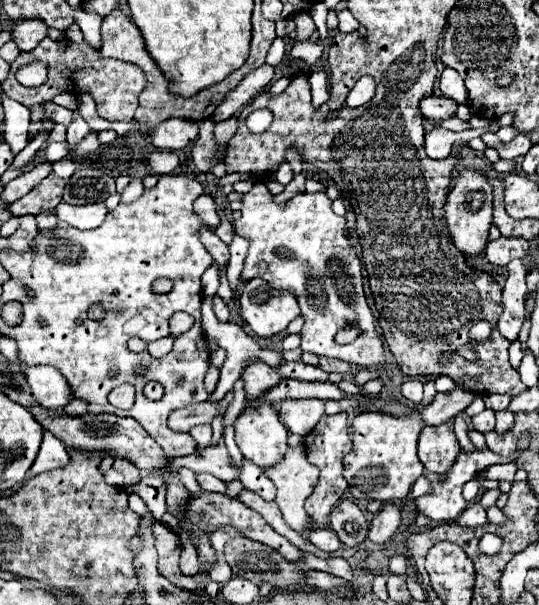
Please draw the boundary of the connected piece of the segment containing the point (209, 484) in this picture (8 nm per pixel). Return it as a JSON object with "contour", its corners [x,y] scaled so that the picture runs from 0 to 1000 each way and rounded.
{"contour":[[[367,783],[365,795],[378,812],[401,812],[401,815],[419,812],[419,798],[408,798],[408,793],[391,783]]]}

